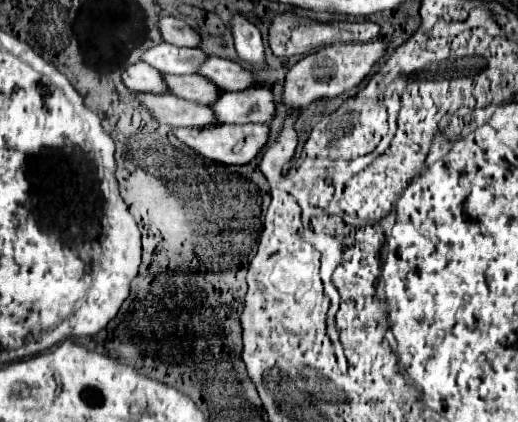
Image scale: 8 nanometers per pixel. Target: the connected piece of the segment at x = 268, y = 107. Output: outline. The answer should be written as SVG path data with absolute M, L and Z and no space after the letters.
M253 88L243 92L223 92L213 104L219 124L249 124L271 122L277 114L277 104L271 88Z

